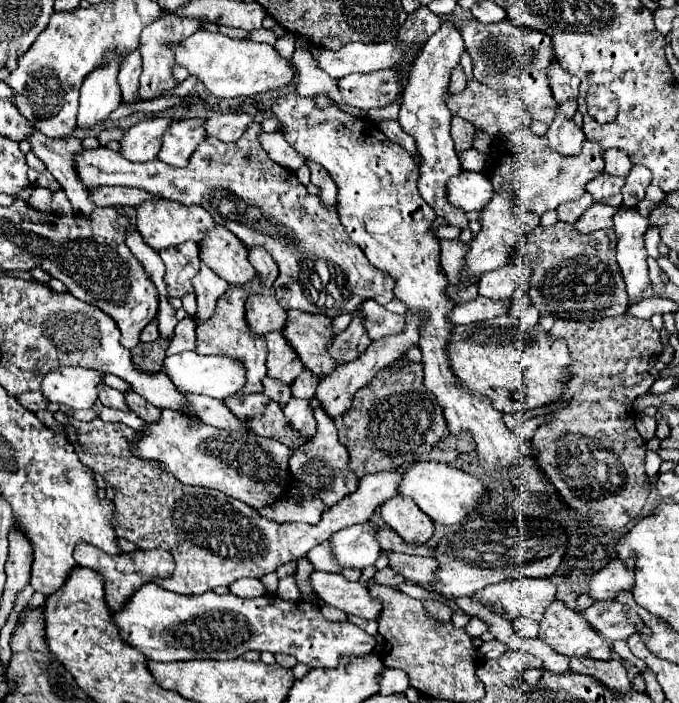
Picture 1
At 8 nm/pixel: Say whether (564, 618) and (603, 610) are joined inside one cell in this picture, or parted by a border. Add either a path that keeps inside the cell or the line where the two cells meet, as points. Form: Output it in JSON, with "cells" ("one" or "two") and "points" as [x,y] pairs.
{"cells":"two","points":[[581,613],[584,616],[584,619],[588,621],[588,623],[600,635],[602,635],[602,637],[605,637],[609,642],[612,643]]}

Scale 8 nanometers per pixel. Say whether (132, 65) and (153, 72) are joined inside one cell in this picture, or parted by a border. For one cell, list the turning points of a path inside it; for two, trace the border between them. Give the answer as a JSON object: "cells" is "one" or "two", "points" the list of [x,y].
{"cells":"two","points":[[138,49],[140,50],[143,59],[143,69],[142,74],[139,78],[138,87],[139,101]]}

